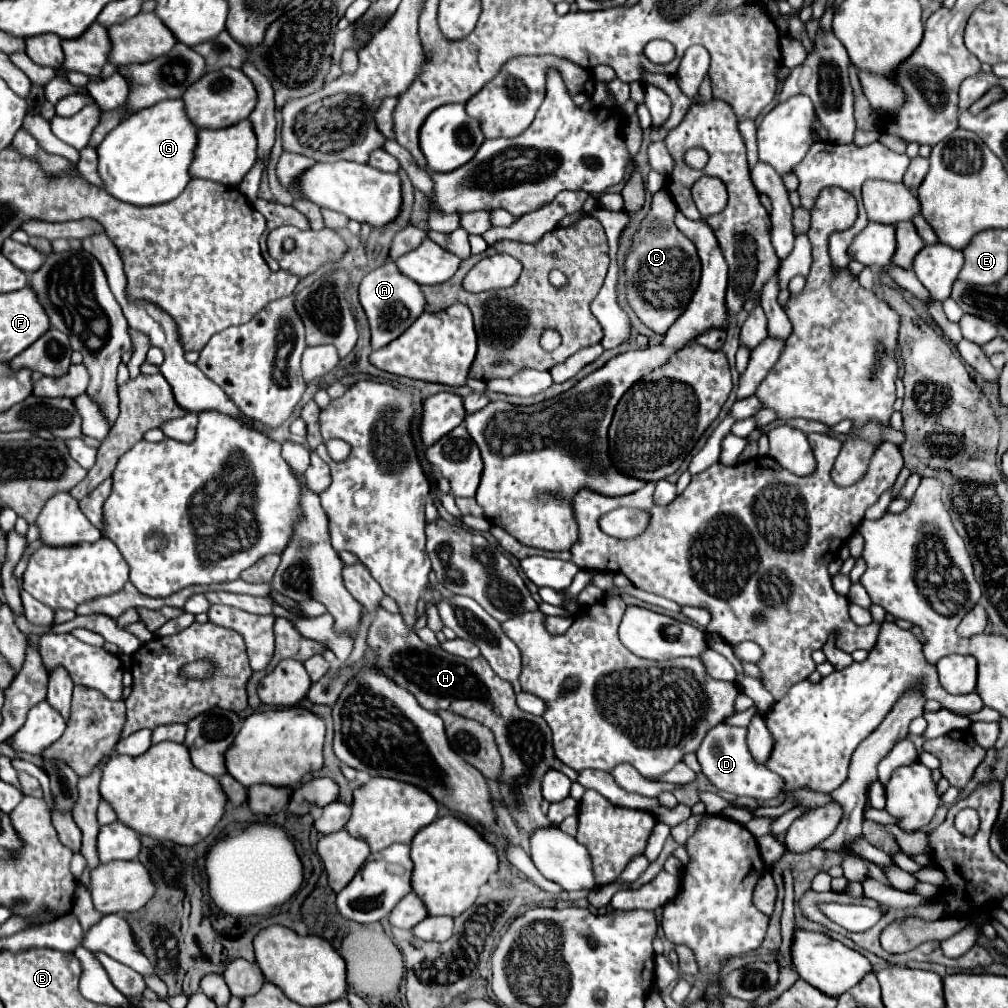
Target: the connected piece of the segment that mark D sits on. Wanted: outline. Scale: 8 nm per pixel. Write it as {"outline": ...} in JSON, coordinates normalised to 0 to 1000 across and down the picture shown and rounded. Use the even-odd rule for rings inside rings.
{"outline":[[[712,717],[696,733],[690,751],[696,761],[696,767],[714,785],[746,793],[768,793],[772,787],[776,787],[776,771],[762,765],[760,759],[752,759],[750,755],[746,755],[740,739],[740,721],[726,721],[720,717]]]}

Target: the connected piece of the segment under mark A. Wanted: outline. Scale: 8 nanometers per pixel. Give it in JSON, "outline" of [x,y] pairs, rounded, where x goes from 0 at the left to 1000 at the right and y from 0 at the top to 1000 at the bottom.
{"outline":[[[385,259],[379,265],[367,269],[357,281],[357,301],[365,313],[369,328],[369,346],[379,346],[391,336],[395,336],[419,311],[423,305],[423,295],[413,279],[399,273],[393,261]]]}

